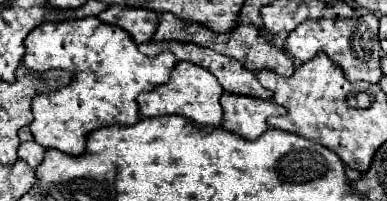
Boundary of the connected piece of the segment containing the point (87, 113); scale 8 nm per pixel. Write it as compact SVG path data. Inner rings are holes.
M96 17L42 23L30 31L24 39L24 47L24 65L30 71L44 73L50 69L68 69L76 73L74 81L62 91L34 97L34 121L30 123L36 143L72 157L86 151L86 139L92 131L108 125L134 125L138 121L136 97L168 81L176 65L176 57L170 51L146 57L126 31L108 27L108 23L100 23Z

